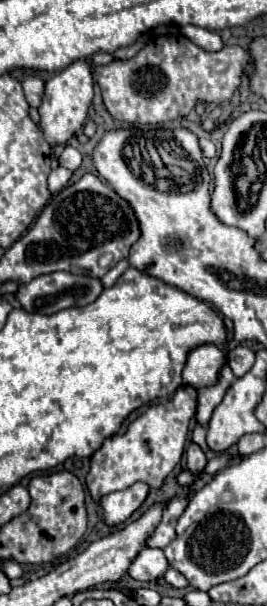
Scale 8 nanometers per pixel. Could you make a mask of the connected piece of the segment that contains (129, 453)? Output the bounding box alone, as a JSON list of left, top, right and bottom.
[86,385,196,501]

